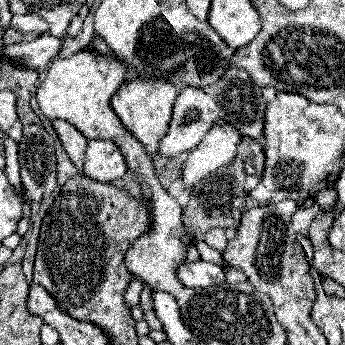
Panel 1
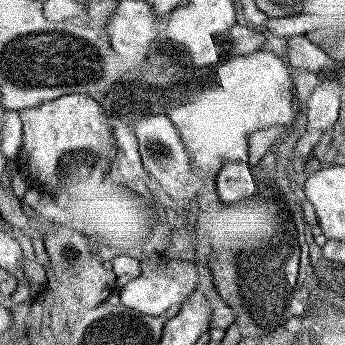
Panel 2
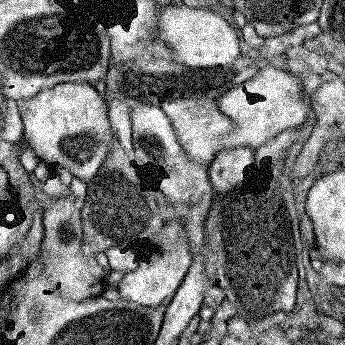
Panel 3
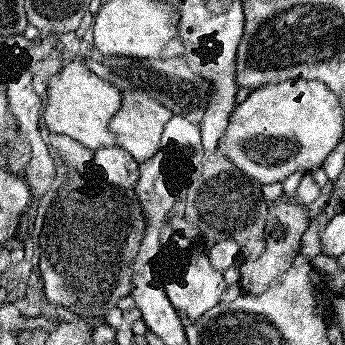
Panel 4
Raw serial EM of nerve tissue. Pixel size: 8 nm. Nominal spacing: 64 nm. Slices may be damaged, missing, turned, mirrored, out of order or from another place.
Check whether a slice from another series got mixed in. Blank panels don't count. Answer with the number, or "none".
none

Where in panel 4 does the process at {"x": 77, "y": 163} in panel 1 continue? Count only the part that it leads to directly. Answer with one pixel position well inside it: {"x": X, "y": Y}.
{"x": 76, "y": 157}

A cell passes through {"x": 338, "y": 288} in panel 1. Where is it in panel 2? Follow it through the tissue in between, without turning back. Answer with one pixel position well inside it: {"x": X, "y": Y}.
{"x": 18, "y": 314}

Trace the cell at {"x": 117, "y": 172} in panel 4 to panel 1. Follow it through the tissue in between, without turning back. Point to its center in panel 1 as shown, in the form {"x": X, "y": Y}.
{"x": 103, "y": 162}

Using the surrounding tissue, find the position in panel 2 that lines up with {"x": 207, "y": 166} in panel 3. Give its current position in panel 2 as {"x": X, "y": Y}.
{"x": 215, "y": 173}

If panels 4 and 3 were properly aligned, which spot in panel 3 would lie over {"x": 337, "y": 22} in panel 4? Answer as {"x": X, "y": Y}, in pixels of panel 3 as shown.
{"x": 18, "y": 36}

